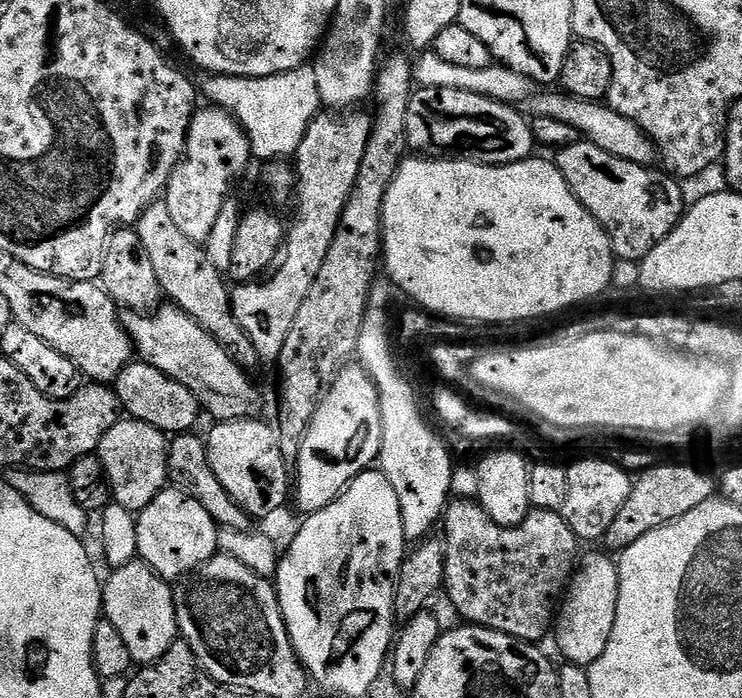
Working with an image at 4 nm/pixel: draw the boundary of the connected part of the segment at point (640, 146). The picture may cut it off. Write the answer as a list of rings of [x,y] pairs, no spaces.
[[[556,92],[529,96],[523,101],[523,111],[532,118],[554,118],[554,122],[566,122],[566,126],[574,126],[574,130],[578,130],[580,137],[587,143],[598,146],[598,150],[606,154],[614,154],[614,158],[634,162],[643,168],[657,163],[658,157],[652,139],[637,124],[630,122],[628,118],[622,118],[622,114],[618,114],[618,110],[614,110],[607,102],[583,100]]]

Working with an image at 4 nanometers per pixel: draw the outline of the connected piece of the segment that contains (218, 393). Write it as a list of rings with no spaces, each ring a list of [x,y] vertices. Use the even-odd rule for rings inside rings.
[[[168,302],[157,307],[151,314],[125,311],[122,323],[132,339],[135,355],[143,363],[154,366],[154,370],[162,370],[162,374],[174,378],[174,382],[182,382],[182,386],[186,386],[186,390],[190,390],[190,394],[198,398],[201,409],[207,415],[209,412],[213,416],[211,418],[213,421],[246,420],[257,415],[256,407],[260,404],[260,396],[256,393],[255,386],[248,381],[249,373],[236,364],[234,358],[230,358],[228,351],[206,329],[198,326],[198,322],[190,318],[190,314],[186,314],[175,304]]]

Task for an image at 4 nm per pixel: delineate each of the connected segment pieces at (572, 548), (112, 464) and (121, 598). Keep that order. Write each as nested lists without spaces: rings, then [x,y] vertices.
[[[456,498],[449,503],[443,517],[442,528],[444,524],[444,536],[442,535],[442,543],[444,545],[444,586],[443,595],[448,595],[450,603],[456,607],[456,612],[460,616],[465,616],[467,623],[472,626],[482,628],[492,628],[496,632],[501,632],[507,636],[513,636],[519,640],[527,640],[529,642],[540,642],[544,635],[551,633],[554,628],[554,617],[558,611],[558,605],[561,603],[562,597],[574,575],[574,569],[578,564],[578,555],[576,556],[576,547],[578,541],[576,535],[570,530],[570,526],[566,526],[563,515],[560,512],[541,512],[533,511],[525,520],[516,528],[503,528],[498,526],[492,520],[488,519],[488,515],[484,513],[479,503],[473,502],[468,498]]]
[[[121,418],[117,424],[110,426],[110,430],[106,430],[106,438],[102,438],[98,455],[104,467],[104,473],[108,479],[108,489],[112,492],[112,500],[115,504],[125,507],[133,514],[139,514],[142,510],[146,510],[146,506],[150,506],[150,502],[154,502],[154,498],[158,498],[158,494],[168,484],[169,443],[169,437],[165,433],[146,422],[138,422],[131,418]]]
[[[135,558],[128,564],[111,569],[112,577],[102,584],[102,616],[122,634],[130,650],[133,665],[152,664],[178,639],[176,611],[169,581],[153,572],[143,560]]]

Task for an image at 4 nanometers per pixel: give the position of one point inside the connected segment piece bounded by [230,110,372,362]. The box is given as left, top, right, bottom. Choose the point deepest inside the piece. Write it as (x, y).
(327, 161)

